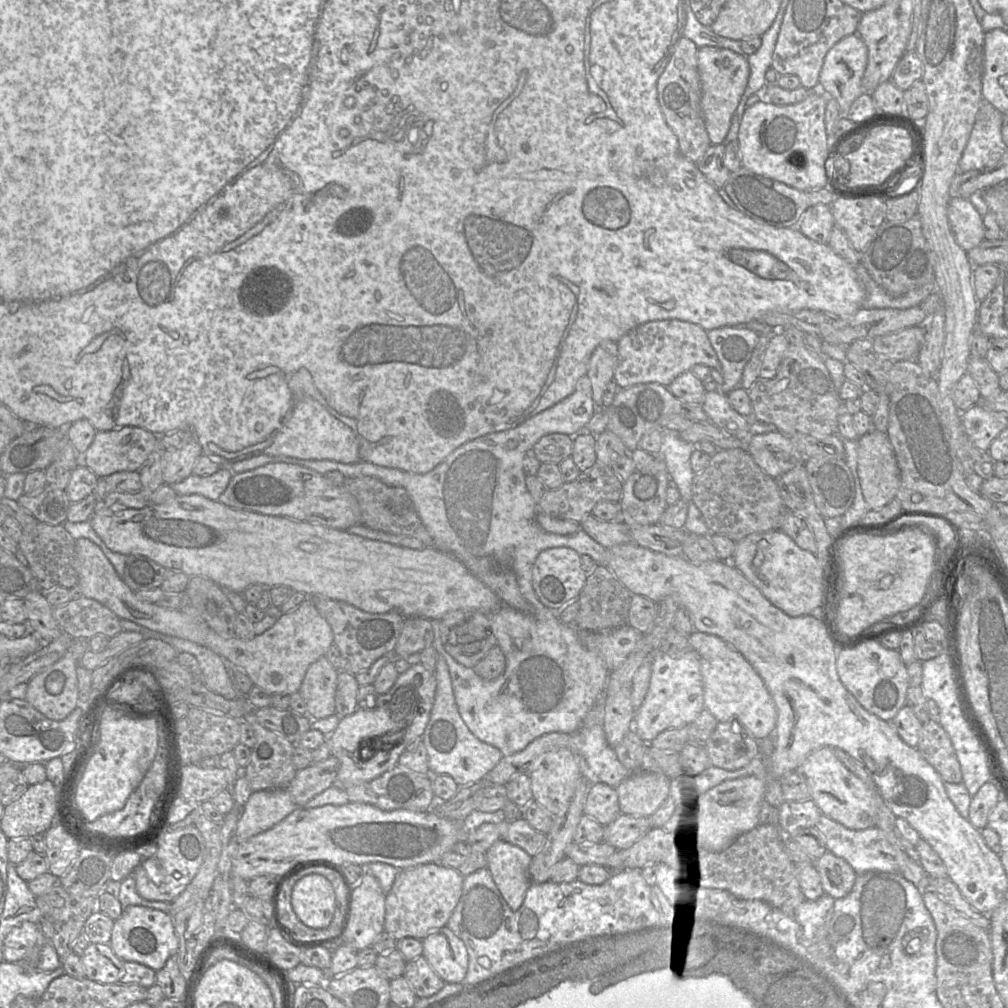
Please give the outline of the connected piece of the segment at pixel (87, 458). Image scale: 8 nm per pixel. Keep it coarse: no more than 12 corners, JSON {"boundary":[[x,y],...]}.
{"boundary":[[134,426],[98,431],[81,463],[98,477],[139,470],[159,437]]}

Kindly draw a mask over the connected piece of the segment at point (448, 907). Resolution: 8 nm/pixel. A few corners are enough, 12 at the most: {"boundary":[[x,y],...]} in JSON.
{"boundary":[[439,863],[400,869],[384,931],[423,940],[447,925],[464,876]]}

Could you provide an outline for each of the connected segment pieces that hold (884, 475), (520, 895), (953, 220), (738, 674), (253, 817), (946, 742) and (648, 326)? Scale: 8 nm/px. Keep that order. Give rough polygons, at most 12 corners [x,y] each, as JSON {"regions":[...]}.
{"regions":[[[886,433],[857,439],[857,473],[870,510],[894,498],[900,471]],[[503,839],[487,867],[512,910],[532,884],[532,856]],[[951,198],[947,217],[964,251],[985,239],[982,216],[967,198]],[[698,631],[704,708],[773,735],[775,702],[745,657]],[[287,789],[253,791],[239,814],[238,844],[297,807]],[[937,721],[915,748],[945,783],[962,782],[952,742]],[[647,322],[617,343],[620,389],[722,372],[707,331]]]}

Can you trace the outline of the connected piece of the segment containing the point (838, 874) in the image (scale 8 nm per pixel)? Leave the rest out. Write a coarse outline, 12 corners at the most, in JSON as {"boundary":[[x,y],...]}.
{"boundary":[[827,851],[814,861],[826,894],[852,890],[857,873]]}

